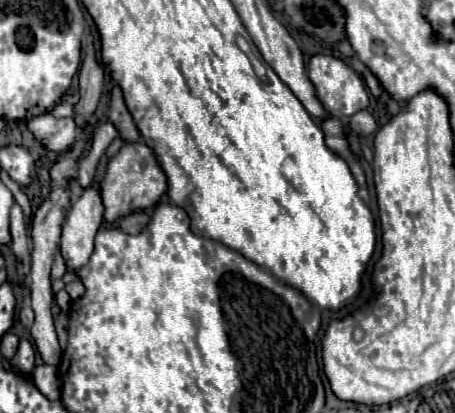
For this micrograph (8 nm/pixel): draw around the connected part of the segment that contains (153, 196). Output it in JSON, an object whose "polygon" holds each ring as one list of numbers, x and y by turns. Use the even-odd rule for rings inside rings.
{"polygon":[[144,142,124,144,124,148,110,160,106,176,100,182,100,198,104,200,104,220,114,224,124,216,154,206,166,192,166,176,158,166,154,152]]}

